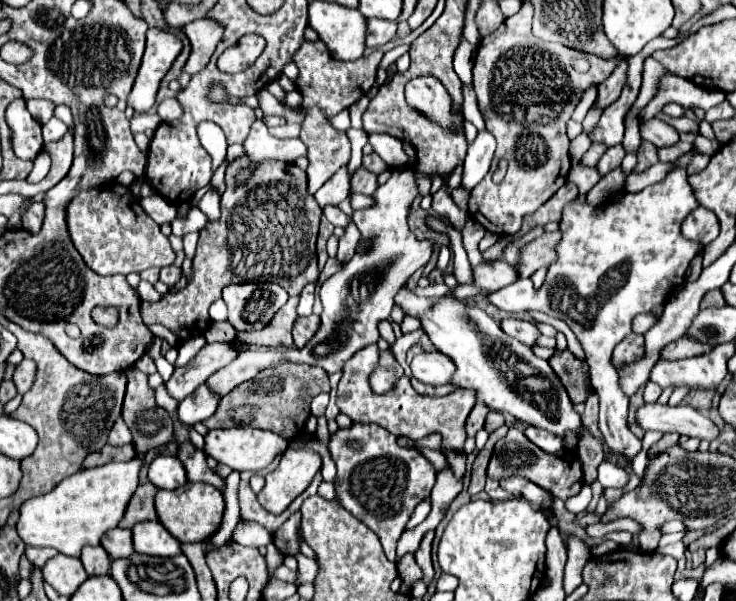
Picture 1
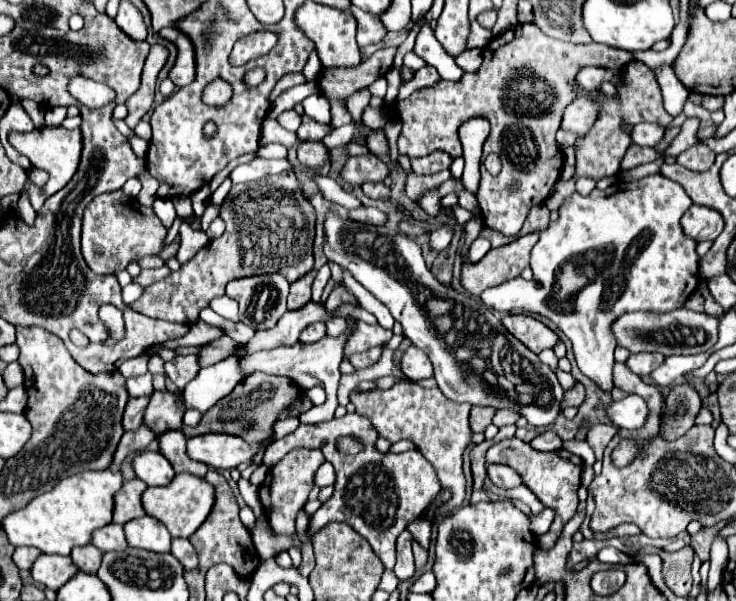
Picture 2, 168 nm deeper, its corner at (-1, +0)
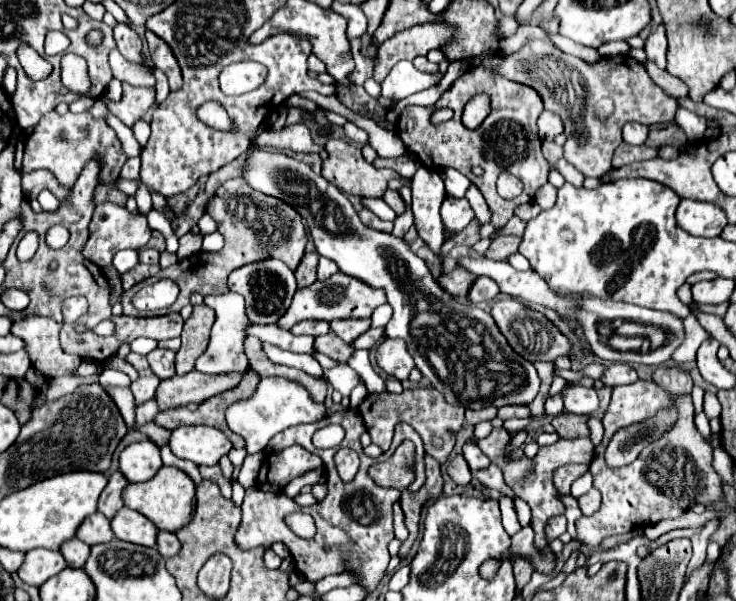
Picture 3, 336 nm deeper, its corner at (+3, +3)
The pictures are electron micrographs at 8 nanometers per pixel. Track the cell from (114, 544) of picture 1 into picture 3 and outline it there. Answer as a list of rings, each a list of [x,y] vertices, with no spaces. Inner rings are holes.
[[[93,513],[89,515],[77,529],[77,539],[81,539],[83,543],[87,543],[89,547],[91,545],[97,545],[97,543],[107,543],[111,541],[115,535],[111,533],[111,527],[109,527],[109,519],[103,517],[101,513]]]

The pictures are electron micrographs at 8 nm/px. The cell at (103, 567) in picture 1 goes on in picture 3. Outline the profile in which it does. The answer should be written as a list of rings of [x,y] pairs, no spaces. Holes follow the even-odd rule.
[[[77,537],[65,541],[61,547],[59,547],[61,555],[65,557],[67,565],[69,567],[81,567],[83,561],[87,561],[87,553],[89,553],[89,545],[85,545],[83,541],[79,541]]]

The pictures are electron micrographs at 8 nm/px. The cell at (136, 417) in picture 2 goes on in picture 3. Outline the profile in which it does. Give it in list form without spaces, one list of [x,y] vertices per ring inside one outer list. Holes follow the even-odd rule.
[[[141,375],[137,381],[133,381],[131,383],[131,393],[135,397],[135,403],[141,405],[143,401],[155,397],[155,389],[157,389],[159,381],[161,379],[155,377],[155,375]]]

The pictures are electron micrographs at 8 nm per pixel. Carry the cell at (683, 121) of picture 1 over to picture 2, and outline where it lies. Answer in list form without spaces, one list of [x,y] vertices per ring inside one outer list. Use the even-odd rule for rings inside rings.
[[[633,60],[631,64],[627,64],[627,68],[621,70],[623,74],[623,86],[619,88],[619,96],[607,98],[603,92],[595,92],[593,96],[601,96],[603,100],[603,108],[599,114],[599,120],[593,124],[591,132],[587,132],[583,138],[577,140],[577,166],[575,172],[577,176],[587,176],[593,180],[601,180],[605,176],[615,176],[619,172],[619,164],[627,152],[627,134],[621,130],[621,122],[629,122],[629,124],[639,124],[639,122],[657,122],[661,126],[669,126],[673,122],[673,116],[667,114],[667,110],[663,108],[663,98],[661,98],[661,90],[659,84],[655,80],[655,74],[651,72],[651,68],[647,68],[643,62]]]

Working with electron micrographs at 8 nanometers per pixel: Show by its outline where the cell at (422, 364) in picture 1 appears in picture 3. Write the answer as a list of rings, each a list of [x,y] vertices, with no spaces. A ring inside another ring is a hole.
[[[385,339],[377,351],[375,351],[375,359],[377,365],[389,375],[395,377],[399,381],[405,381],[411,373],[411,369],[415,367],[415,363],[411,361],[411,355],[407,353],[407,347],[403,345],[403,339]]]

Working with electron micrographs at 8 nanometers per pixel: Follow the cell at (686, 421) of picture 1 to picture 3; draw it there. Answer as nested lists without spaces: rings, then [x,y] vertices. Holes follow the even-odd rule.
[[[565,387],[561,391],[565,411],[577,413],[577,415],[589,415],[599,407],[599,399],[595,389],[589,387]]]

